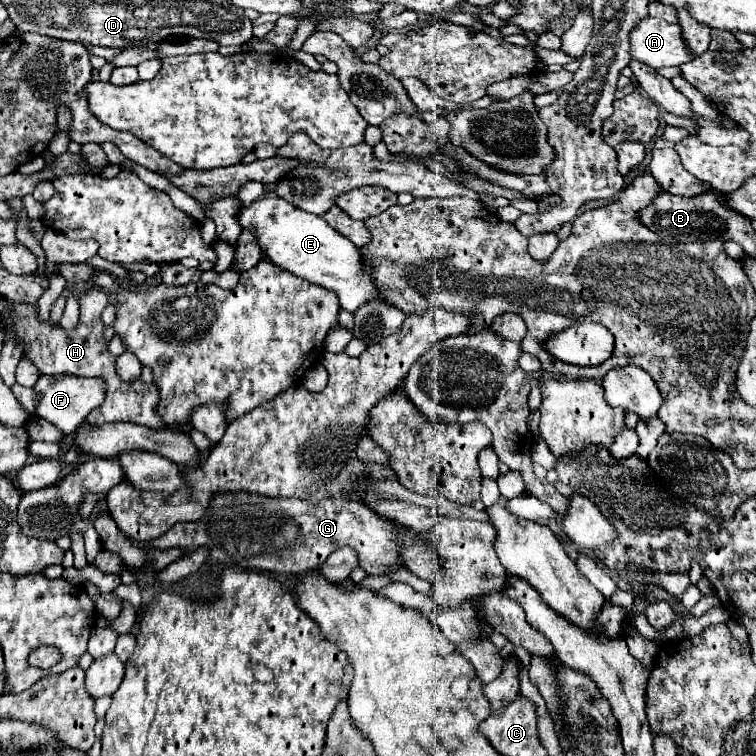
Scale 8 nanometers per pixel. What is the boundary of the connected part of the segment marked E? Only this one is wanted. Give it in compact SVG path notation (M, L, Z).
M263 197L253 201L249 207L241 207L241 227L255 227L259 247L267 251L269 259L287 269L289 273L307 279L319 287L335 291L339 303L347 311L355 311L365 303L379 299L379 287L373 271L363 263L363 253L347 237L335 233L321 217L311 215L281 197Z

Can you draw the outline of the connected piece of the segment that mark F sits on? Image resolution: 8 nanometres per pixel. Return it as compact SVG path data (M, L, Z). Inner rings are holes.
M41 375L39 381L35 383L35 391L39 395L35 405L35 415L53 423L65 435L73 433L77 425L89 415L89 411L95 409L99 403L103 403L105 397L105 385L101 379L85 379L85 377L69 377L69 375L57 375L57 377Z

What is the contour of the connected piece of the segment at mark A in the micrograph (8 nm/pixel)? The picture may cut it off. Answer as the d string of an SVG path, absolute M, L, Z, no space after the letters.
M653 17L643 19L631 33L631 55L653 69L683 65L697 55L687 51L687 43L683 43L681 27L675 23L665 23Z

